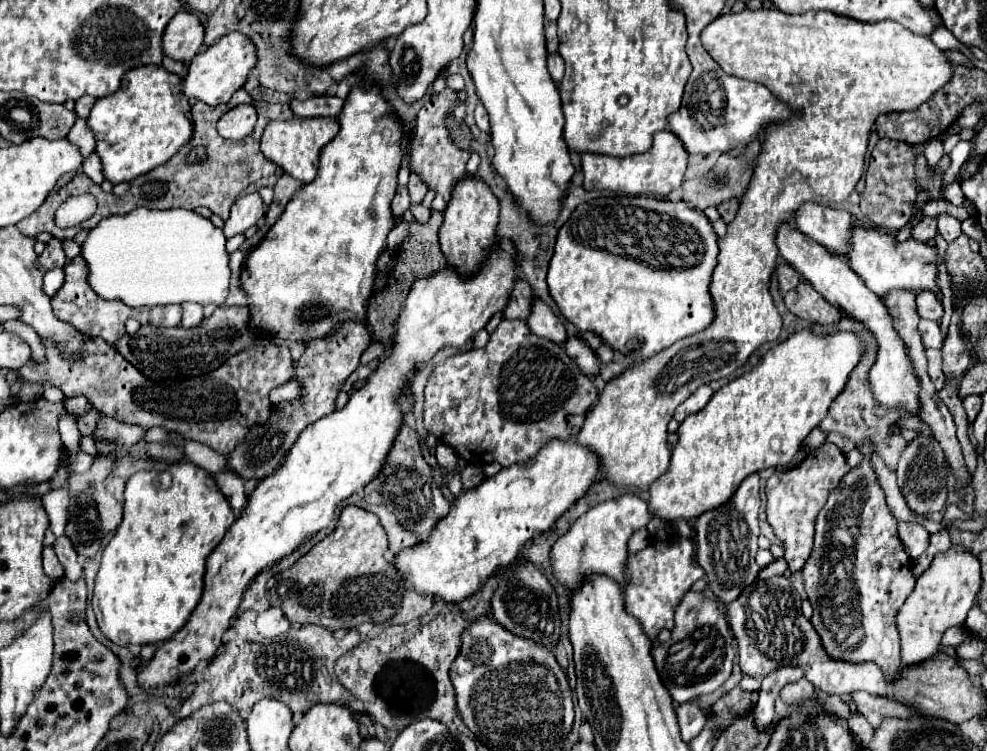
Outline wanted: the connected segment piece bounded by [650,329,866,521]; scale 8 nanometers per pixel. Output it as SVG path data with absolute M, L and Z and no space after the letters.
M800 329L786 341L772 347L752 371L720 387L702 411L690 415L680 425L680 441L672 449L670 469L650 485L652 513L664 521L694 519L726 503L726 499L730 499L730 495L738 489L738 483L742 483L748 475L774 467L774 463L788 463L802 447L806 435L826 417L832 401L844 391L846 381L858 365L864 349L866 341L850 331L822 335L810 329Z

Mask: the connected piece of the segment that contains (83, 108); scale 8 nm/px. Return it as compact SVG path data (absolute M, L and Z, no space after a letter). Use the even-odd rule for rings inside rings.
M84 95L84 97L80 97L78 101L76 101L76 115L78 117L82 117L82 119L86 119L88 115L90 115L90 109L92 109L92 105L94 105L94 97L90 97L90 95Z

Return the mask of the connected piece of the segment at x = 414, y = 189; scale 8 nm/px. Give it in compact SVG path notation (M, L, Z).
M410 173L410 181L408 181L408 189L410 189L410 199L412 199L412 205L418 205L424 195L428 193L428 185L420 179L420 175L416 173Z

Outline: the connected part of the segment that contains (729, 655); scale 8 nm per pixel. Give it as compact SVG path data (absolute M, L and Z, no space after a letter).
M688 591L682 603L678 605L674 617L676 625L672 629L670 641L656 645L652 651L656 669L676 705L692 701L702 693L714 693L732 673L734 665L732 633L726 615L720 609L722 609L720 603L708 597L706 593Z

